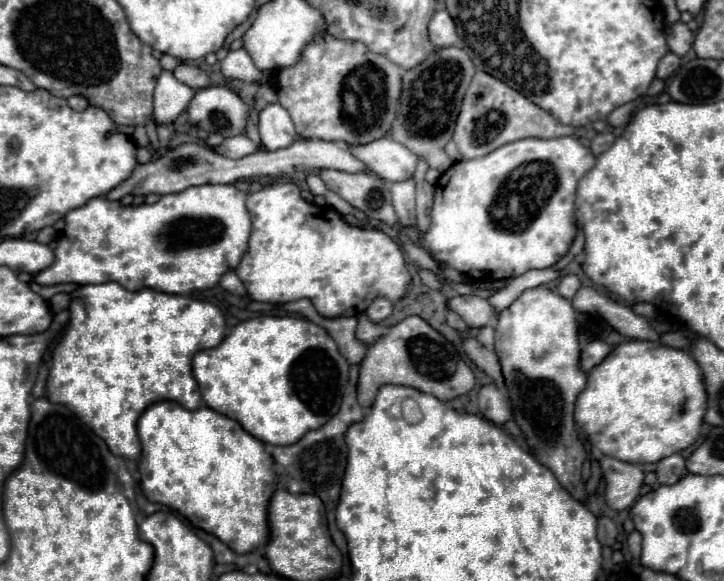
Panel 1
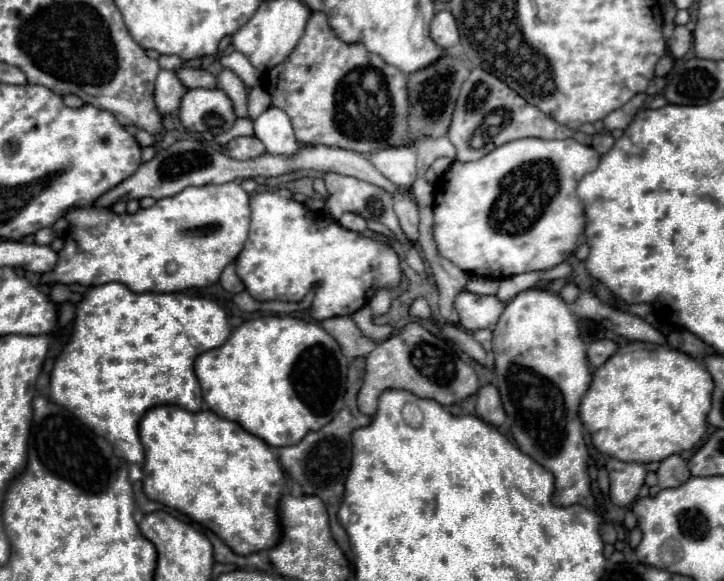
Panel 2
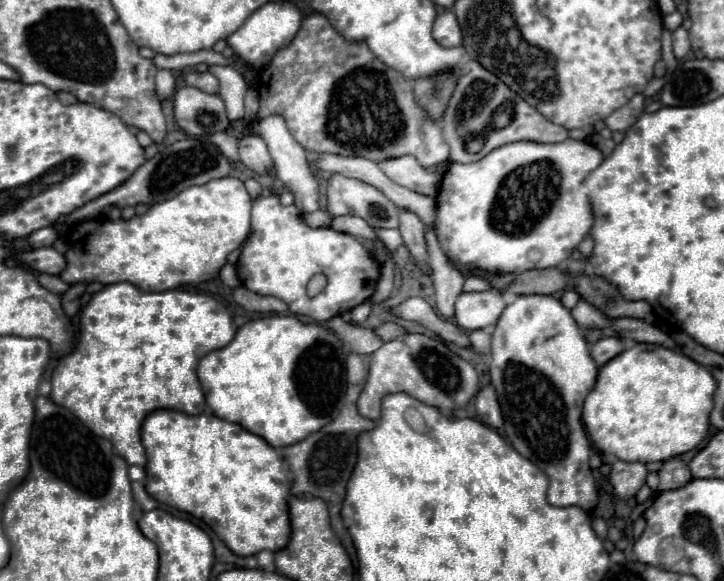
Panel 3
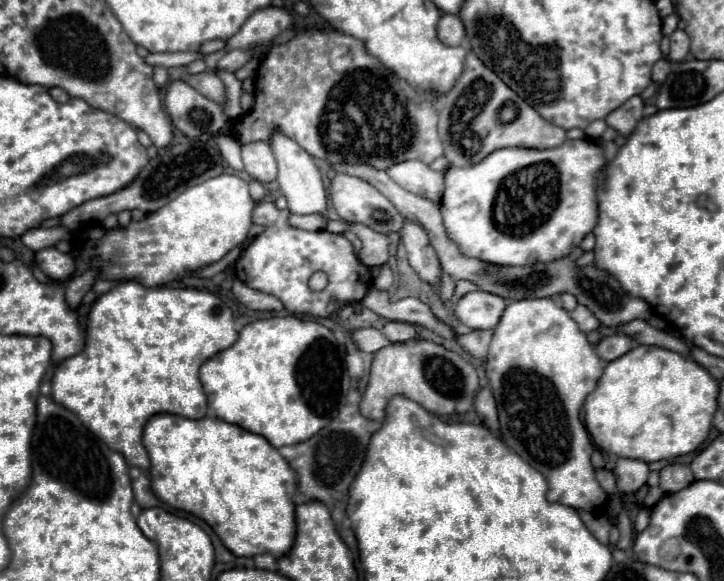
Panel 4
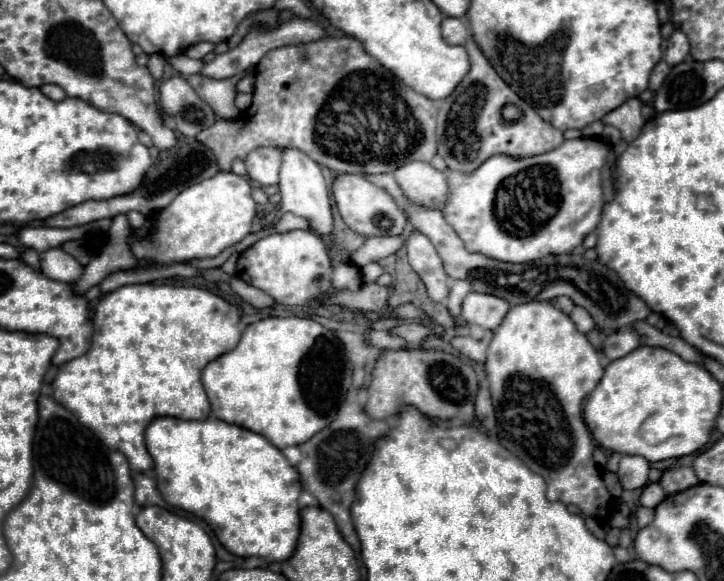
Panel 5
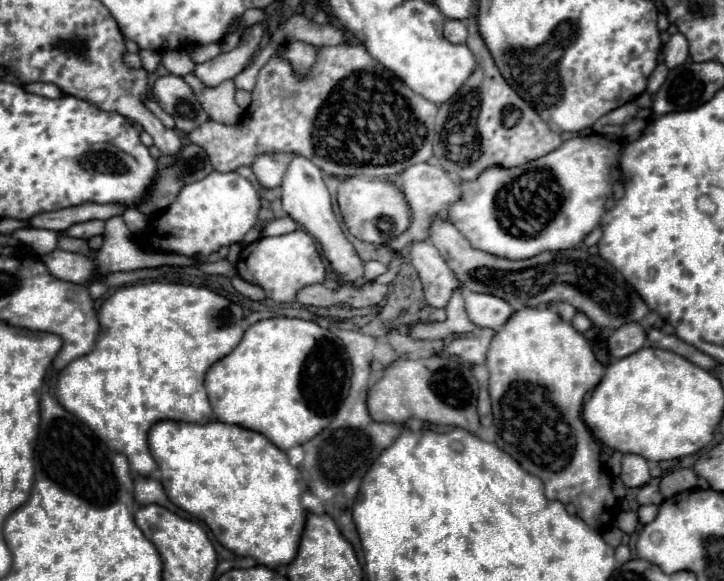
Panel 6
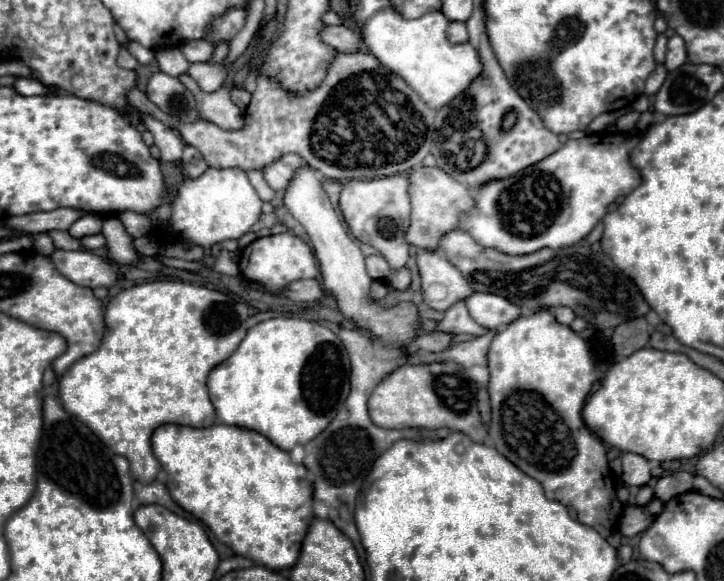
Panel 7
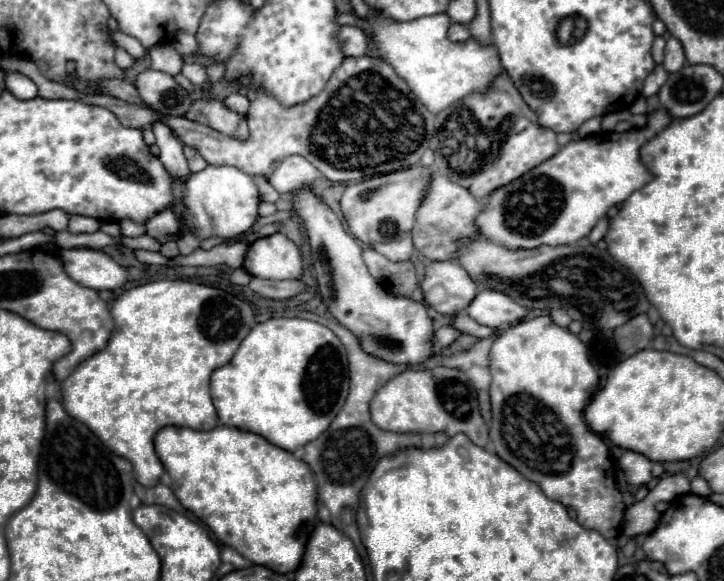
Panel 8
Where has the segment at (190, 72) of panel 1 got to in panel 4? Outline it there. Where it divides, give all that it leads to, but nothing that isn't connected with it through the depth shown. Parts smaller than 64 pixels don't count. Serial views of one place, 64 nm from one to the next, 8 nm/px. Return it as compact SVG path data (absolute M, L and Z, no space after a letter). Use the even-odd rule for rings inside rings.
M214 72L192 74L192 76L188 76L188 84L192 84L192 88L196 88L196 92L200 92L202 96L206 96L208 100L212 100L216 104L224 104L226 102L224 82Z

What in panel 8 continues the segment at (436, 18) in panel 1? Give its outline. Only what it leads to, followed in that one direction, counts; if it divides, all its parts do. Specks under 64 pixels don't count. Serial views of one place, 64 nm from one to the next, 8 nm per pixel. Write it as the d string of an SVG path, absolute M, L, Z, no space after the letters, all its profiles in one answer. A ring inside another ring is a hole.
M452 24L450 30L448 30L448 38L452 42L464 42L464 40L470 38L470 30L464 24Z

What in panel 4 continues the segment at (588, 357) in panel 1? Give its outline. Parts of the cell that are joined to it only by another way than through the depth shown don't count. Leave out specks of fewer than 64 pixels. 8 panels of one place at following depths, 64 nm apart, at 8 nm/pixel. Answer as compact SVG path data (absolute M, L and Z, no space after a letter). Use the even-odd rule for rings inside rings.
M614 334L614 336L608 336L608 338L602 338L600 344L596 346L596 352L602 360L610 362L610 360L616 360L620 356L624 356L628 350L634 348L634 342L630 336L626 334Z

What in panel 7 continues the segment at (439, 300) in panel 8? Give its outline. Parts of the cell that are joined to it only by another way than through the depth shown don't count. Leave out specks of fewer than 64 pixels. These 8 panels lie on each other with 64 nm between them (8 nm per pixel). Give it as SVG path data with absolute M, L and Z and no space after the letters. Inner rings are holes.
M418 250L418 270L422 276L424 302L434 310L446 312L474 292L462 272L438 252Z

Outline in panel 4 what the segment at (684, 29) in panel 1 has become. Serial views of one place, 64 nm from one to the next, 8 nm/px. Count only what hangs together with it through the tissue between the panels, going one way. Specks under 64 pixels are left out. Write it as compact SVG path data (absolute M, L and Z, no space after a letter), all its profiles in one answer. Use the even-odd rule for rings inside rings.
M676 30L672 36L670 36L670 54L668 54L668 60L670 62L682 62L688 54L688 48L690 48L690 40L688 40L688 34L684 30Z

